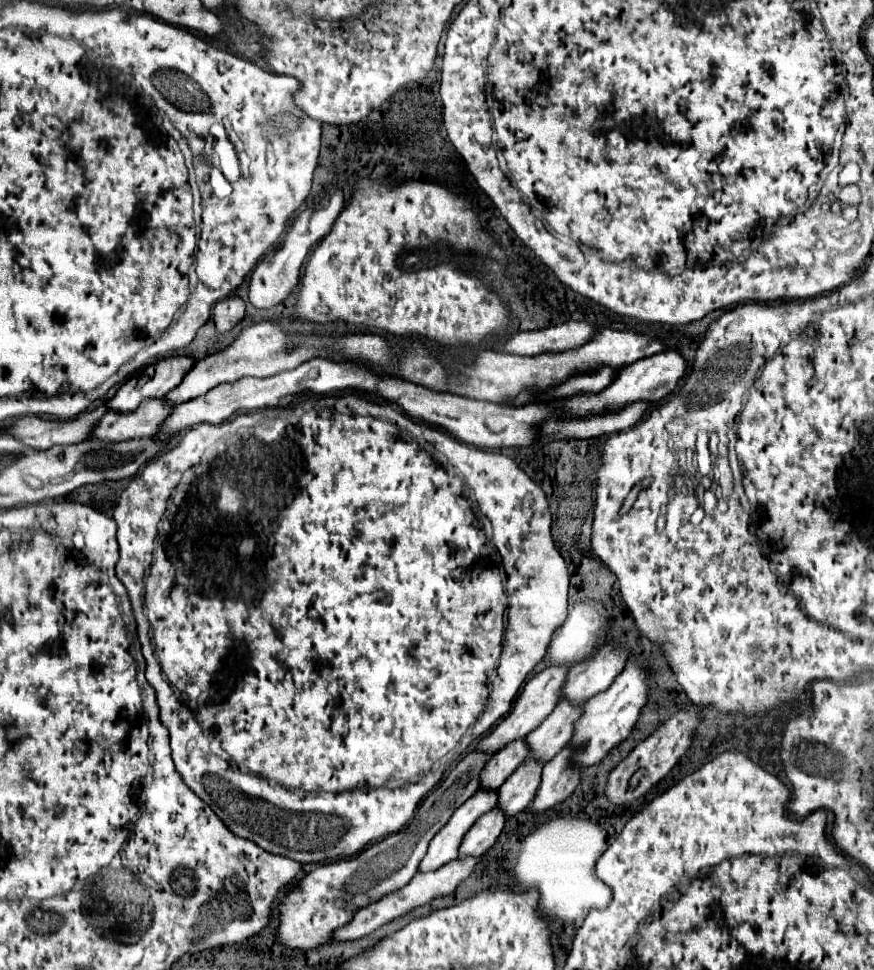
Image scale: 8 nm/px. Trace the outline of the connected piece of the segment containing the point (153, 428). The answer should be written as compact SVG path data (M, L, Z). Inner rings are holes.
M146 399L130 413L108 411L94 427L92 437L104 441L124 441L140 435L156 435L170 413L172 407L164 399Z

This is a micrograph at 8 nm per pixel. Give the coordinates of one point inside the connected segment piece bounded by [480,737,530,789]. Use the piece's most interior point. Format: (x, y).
(500, 768)

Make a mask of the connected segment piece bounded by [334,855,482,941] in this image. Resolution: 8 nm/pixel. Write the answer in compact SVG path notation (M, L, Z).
M468 855L468 857L458 857L458 859L454 859L452 863L446 863L444 867L440 867L440 869L436 869L436 871L430 871L430 873L420 873L420 871L418 871L418 873L412 877L412 883L408 883L408 887L402 887L402 891L396 891L396 893L392 893L392 895L386 895L380 903L374 903L374 905L368 907L368 909L360 909L360 911L354 915L352 923L348 923L348 927L342 927L340 931L336 931L334 939L336 939L336 941L360 939L360 937L372 933L374 929L378 929L380 925L384 925L384 923L388 923L388 921L404 915L404 913L408 913L408 911L414 909L414 907L426 905L426 903L430 903L430 901L436 899L436 897L444 897L444 895L454 893L456 887L458 887L464 879L468 879L468 877L474 873L476 865L480 865L480 863L482 863L482 857L472 857L472 855Z

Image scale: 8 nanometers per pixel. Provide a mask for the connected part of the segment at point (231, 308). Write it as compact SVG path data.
M232 295L220 303L216 303L214 311L212 311L212 317L214 317L214 323L216 323L216 329L220 333L226 333L230 331L242 317L244 317L244 311L246 311L246 303L242 301L242 297L238 295Z

